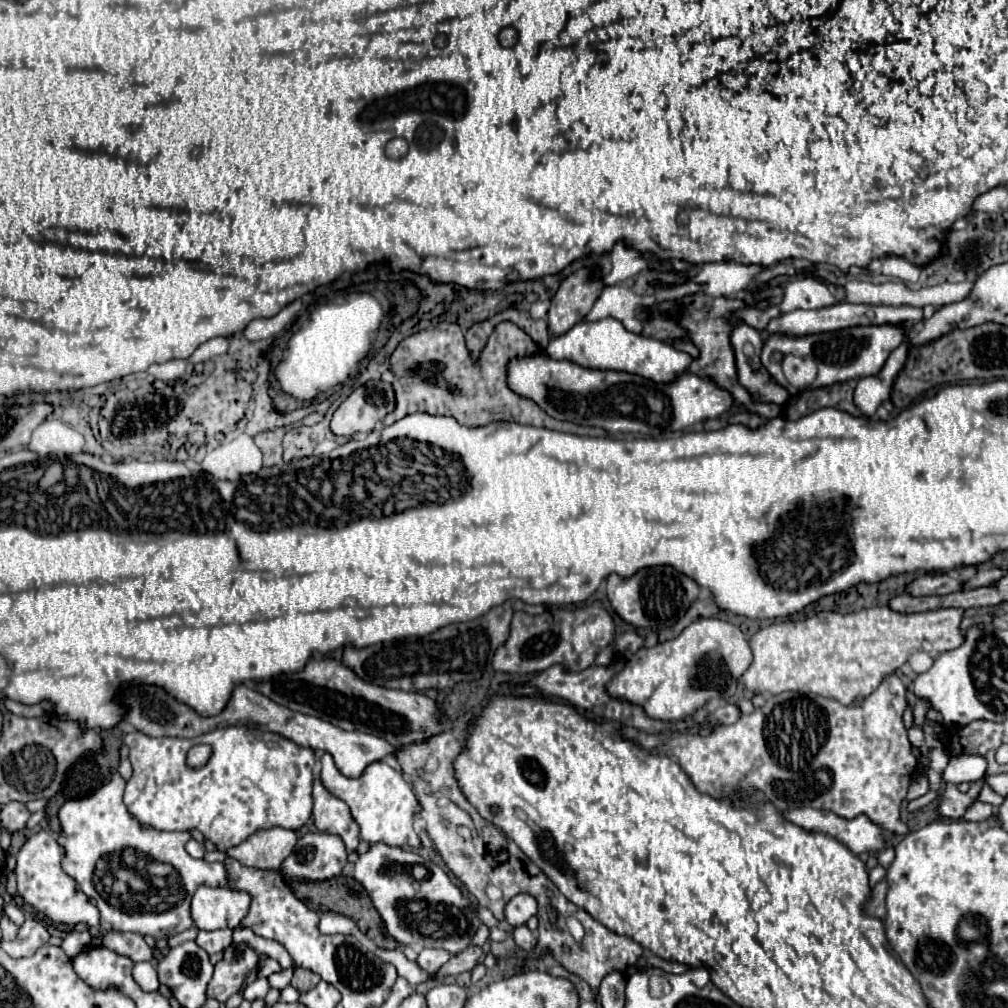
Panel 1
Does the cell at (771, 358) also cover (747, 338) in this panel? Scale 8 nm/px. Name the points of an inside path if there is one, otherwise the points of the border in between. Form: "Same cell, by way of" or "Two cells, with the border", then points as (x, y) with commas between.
Two cells, with the border (764, 344), (760, 356), (761, 363), (769, 372), (769, 375), (771, 375), (772, 380), (781, 387), (784, 387)

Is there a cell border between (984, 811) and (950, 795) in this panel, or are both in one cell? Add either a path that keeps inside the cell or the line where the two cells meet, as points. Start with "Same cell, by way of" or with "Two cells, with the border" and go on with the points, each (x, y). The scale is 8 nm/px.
Two cells, with the border (964, 818), (966, 812), (968, 812), (968, 810), (970, 810), (970, 808), (972, 807), (972, 804), (974, 804), (974, 802), (978, 800)

